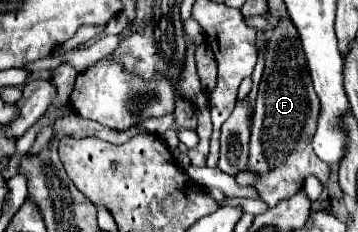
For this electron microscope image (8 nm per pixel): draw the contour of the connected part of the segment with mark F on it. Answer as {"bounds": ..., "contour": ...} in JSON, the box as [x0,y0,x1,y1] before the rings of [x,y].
{"bounds":[249,20,329,208],"contour":[[[291,20],[277,22],[265,54],[265,72],[257,94],[249,152],[249,168],[259,174],[255,188],[259,198],[271,208],[277,206],[277,202],[297,194],[307,176],[315,176],[323,186],[329,182],[329,164],[321,162],[311,146],[317,116],[319,98],[311,86],[299,34]]]}

